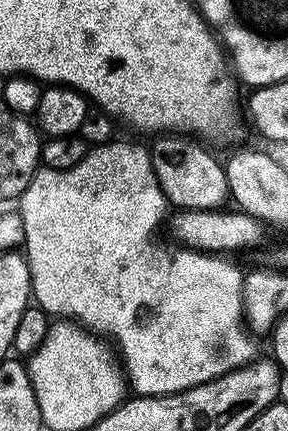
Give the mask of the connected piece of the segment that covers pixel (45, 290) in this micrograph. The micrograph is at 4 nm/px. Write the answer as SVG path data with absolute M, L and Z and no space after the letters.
M107 143L104 147L88 150L85 161L81 161L81 165L77 165L77 169L69 169L68 171L49 171L46 169L40 169L36 171L33 181L29 185L29 189L25 189L23 198L18 200L17 212L20 217L24 219L25 227L25 254L27 259L31 263L31 290L33 292L34 302L43 310L47 315L54 317L59 321L70 321L79 324L81 327L87 328L88 331L100 336L106 337L108 340L115 339L114 346L117 348L118 354L121 356L121 366L125 372L125 378L129 384L130 390L134 392L136 396L147 396L149 398L161 398L165 395L179 395L183 391L189 391L197 386L203 386L207 382L217 381L219 378L225 377L227 374L232 374L234 371L239 371L243 367L248 367L256 362L259 354L259 347L256 336L249 333L248 328L244 326L245 316L243 314L243 280L245 278L244 272L238 271L233 264L230 263L230 258L220 257L215 253L204 253L201 251L193 251L189 247L182 245L170 245L171 247L162 247L161 244L155 240L155 234L159 231L159 226L164 226L165 220L169 215L169 204L166 197L163 195L161 185L158 183L157 173L154 172L154 163L151 160L152 152L147 147L134 147L131 143Z

